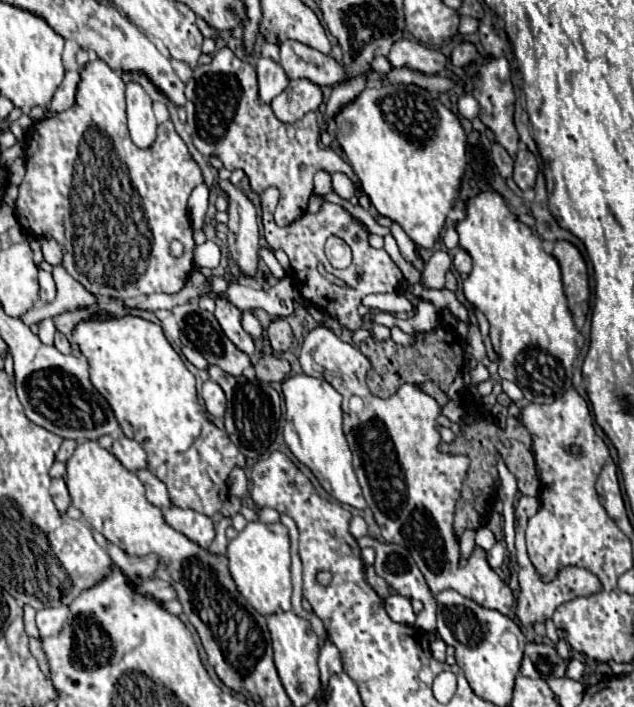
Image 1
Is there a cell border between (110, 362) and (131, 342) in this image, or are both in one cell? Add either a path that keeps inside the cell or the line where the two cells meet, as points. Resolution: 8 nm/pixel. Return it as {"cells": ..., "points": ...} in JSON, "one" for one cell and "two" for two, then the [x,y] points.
{"cells":"one","points":[[119,351]]}

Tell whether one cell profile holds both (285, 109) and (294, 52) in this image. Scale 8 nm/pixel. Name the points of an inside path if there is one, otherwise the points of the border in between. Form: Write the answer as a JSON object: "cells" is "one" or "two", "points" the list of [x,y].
{"cells":"two","points":[[289,80],[303,78],[309,79],[309,82],[317,83],[317,86],[322,86],[323,88]]}

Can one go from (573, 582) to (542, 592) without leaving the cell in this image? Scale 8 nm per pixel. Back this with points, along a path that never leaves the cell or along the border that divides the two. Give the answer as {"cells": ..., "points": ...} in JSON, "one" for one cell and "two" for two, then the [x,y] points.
{"cells":"one","points":[[558,583]]}

